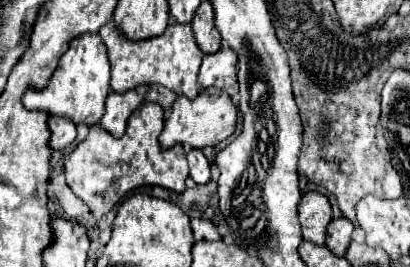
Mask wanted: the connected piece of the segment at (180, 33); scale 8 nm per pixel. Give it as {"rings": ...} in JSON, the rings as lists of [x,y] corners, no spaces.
{"rings":[[[105,24],[99,30],[99,36],[109,52],[113,92],[127,92],[141,84],[161,84],[185,98],[195,98],[199,94],[197,72],[203,54],[195,44],[193,30],[189,24],[169,24],[161,36],[139,40],[139,42],[131,42],[123,38],[113,24]]]}

